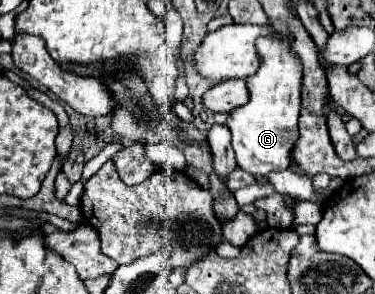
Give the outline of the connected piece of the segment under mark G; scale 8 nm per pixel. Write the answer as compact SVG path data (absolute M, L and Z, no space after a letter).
M271 33L255 41L261 59L259 69L247 81L249 103L229 113L225 125L233 135L237 165L251 175L267 175L271 171L289 169L289 151L293 149L299 131L297 119L301 109L301 61L291 51L291 39Z

